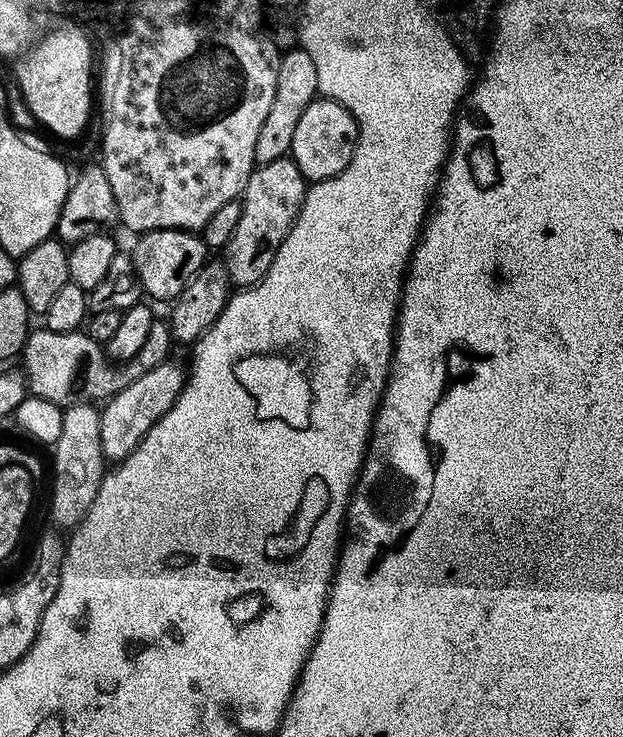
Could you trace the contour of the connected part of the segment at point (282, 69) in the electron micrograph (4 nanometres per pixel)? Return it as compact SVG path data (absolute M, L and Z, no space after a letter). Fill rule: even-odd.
M292 46L289 52L281 55L277 64L278 82L274 86L274 102L270 102L270 114L266 114L266 122L262 130L258 130L258 142L256 143L256 164L262 165L266 162L274 162L278 158L288 156L292 151L294 142L294 130L306 106L317 99L320 87L318 86L318 70L314 70L314 58L303 46Z

